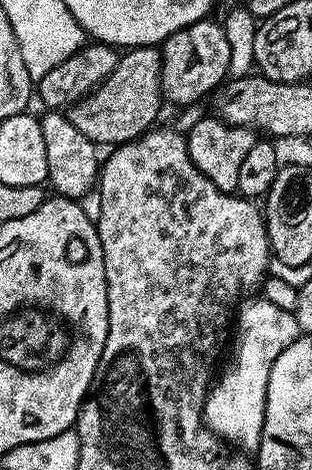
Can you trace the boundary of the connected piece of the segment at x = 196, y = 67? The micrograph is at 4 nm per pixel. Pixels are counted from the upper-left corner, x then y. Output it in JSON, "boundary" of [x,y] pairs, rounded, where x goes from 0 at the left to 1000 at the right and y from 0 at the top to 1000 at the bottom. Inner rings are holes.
{"boundary":[[[702,45],[625,47],[548,72],[513,106],[513,196],[564,230],[638,219],[734,164],[737,100]]]}

